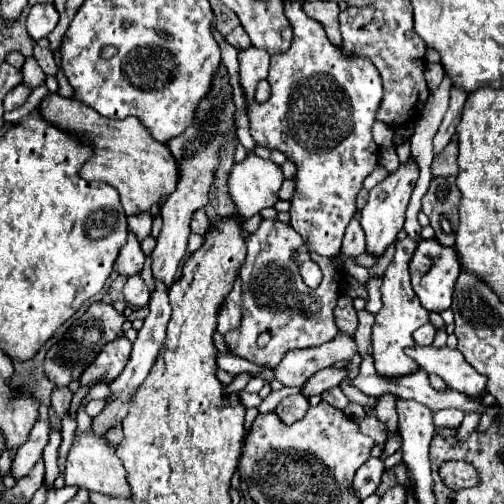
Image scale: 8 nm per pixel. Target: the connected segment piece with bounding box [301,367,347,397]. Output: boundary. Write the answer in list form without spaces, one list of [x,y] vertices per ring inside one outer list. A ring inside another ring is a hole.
[[[329,367],[329,369],[323,369],[319,373],[315,373],[311,379],[307,379],[305,387],[303,387],[303,395],[305,397],[311,397],[311,395],[319,395],[335,385],[339,385],[343,379],[347,377],[347,369],[335,369],[335,367]]]

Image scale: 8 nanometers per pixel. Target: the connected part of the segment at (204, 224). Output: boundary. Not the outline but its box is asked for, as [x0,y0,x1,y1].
[191,209,209,235]

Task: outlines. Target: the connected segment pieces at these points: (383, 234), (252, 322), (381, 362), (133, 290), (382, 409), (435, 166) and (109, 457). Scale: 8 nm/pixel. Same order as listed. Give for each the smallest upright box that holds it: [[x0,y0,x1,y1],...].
[[359,159,419,257],[225,219,343,369],[371,237,429,377],[123,275,151,307],[375,395,399,433],[431,139,457,177],[65,429,129,499]]

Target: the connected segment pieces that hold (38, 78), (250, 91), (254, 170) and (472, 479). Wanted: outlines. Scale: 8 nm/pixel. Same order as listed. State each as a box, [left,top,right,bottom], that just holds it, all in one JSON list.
[[21,57,45,89],[239,47,269,101],[227,153,281,219],[439,461,479,491]]

